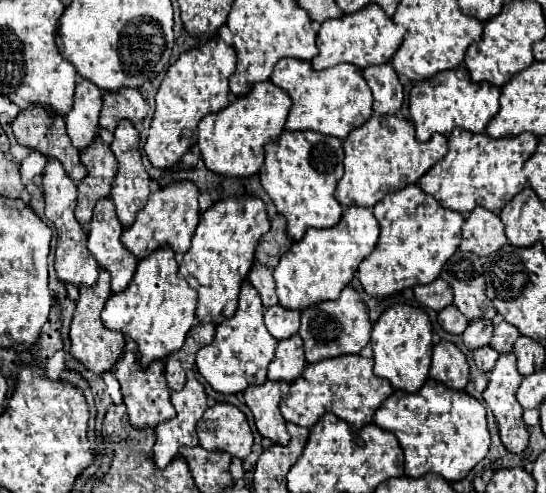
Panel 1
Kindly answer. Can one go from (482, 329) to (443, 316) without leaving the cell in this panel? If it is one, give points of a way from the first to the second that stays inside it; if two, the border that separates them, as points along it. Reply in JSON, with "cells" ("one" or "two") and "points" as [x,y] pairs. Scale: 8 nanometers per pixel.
{"cells":"two","points":[[461,336],[461,334],[466,330],[466,327],[468,327],[469,321]]}

